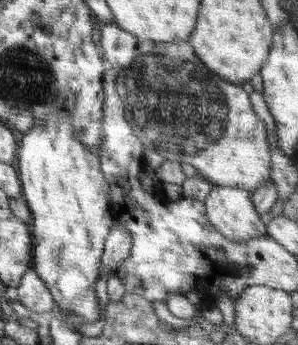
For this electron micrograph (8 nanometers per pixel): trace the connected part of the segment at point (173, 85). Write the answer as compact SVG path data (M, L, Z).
M115 22L99 24L101 38L98 47L115 74L116 90L124 105L126 122L144 148L162 152L166 160L191 164L212 186L238 186L254 192L272 179L268 128L256 116L249 93L241 85L228 82L208 69L195 56L187 41L150 41L122 30Z

